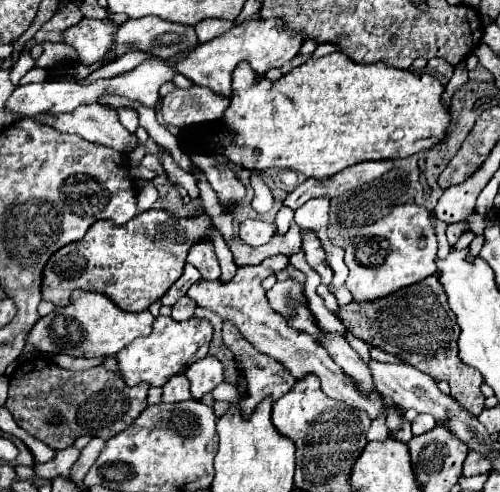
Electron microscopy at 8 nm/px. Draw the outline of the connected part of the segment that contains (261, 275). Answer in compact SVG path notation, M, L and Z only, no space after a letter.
M274 255L274 257L266 259L266 261L262 261L260 265L238 267L234 279L230 279L230 281L220 281L220 279L206 281L206 279L200 279L198 283L194 283L188 289L188 297L194 299L198 307L206 307L206 309L214 311L216 315L220 315L224 321L234 323L238 327L238 331L244 335L244 339L248 339L260 353L266 353L266 355L278 359L296 379L300 379L302 375L314 373L314 375L320 377L322 391L328 397L344 401L350 407L356 407L356 409L368 413L370 419L376 419L380 413L384 413L388 431L396 433L404 423L404 415L398 411L398 407L386 407L384 397L378 391L370 391L370 393L364 395L358 389L358 385L354 385L354 381L330 359L328 351L318 345L318 341L314 341L306 333L300 333L300 331L288 327L286 321L282 321L280 315L270 309L268 299L266 299L266 289L262 287L262 281L274 269L282 269L286 265L288 265L288 255Z

